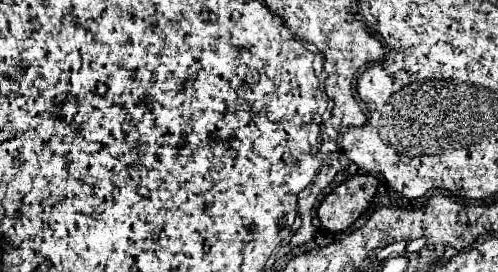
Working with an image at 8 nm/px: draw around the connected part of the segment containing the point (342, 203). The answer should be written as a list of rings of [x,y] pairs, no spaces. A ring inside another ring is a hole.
[[[354,175],[338,185],[318,207],[322,225],[332,231],[346,231],[360,213],[368,207],[378,187],[378,179],[372,175]]]

